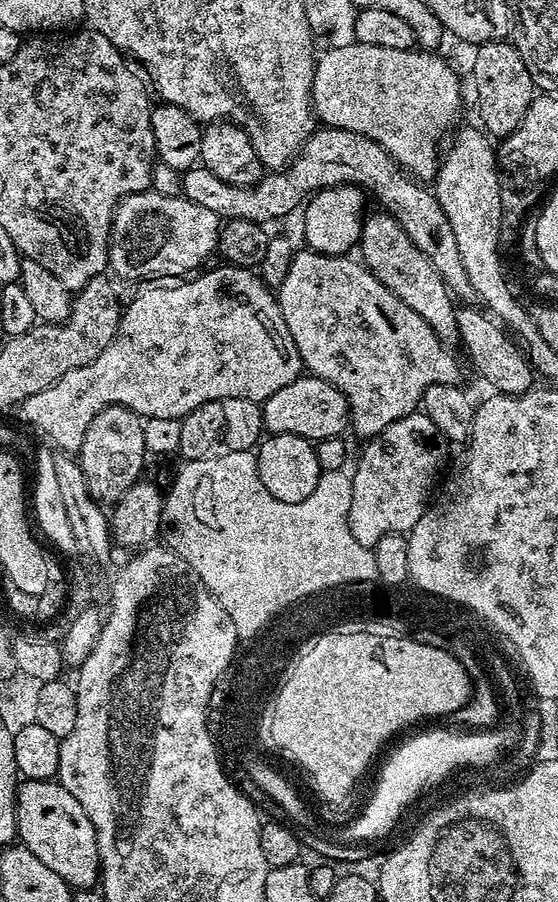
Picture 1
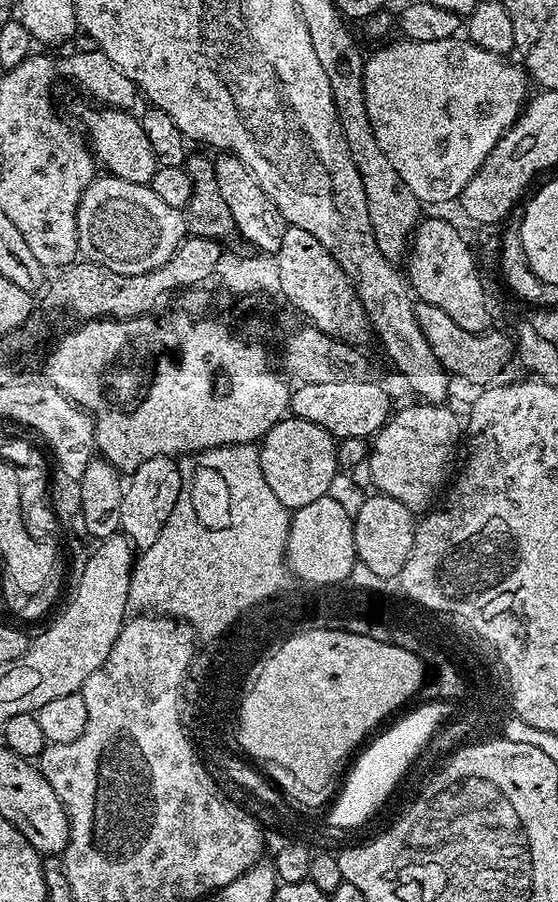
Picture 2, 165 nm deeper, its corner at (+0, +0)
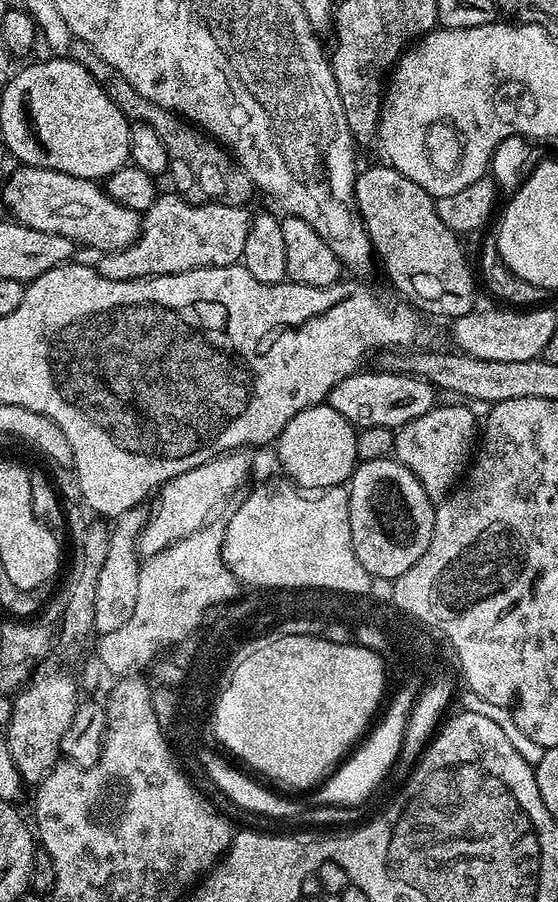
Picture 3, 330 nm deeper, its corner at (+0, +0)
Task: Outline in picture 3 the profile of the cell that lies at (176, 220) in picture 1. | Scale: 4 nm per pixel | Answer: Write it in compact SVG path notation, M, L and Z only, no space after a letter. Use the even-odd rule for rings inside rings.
M17 167L17 172L4 184L4 204L13 221L25 224L28 228L42 230L50 234L62 234L62 238L70 238L73 245L85 244L93 248L93 253L117 252L129 248L140 236L142 227L141 213L130 210L114 198L108 196L107 191L95 180L74 178L70 174L62 174L58 170L49 168Z

